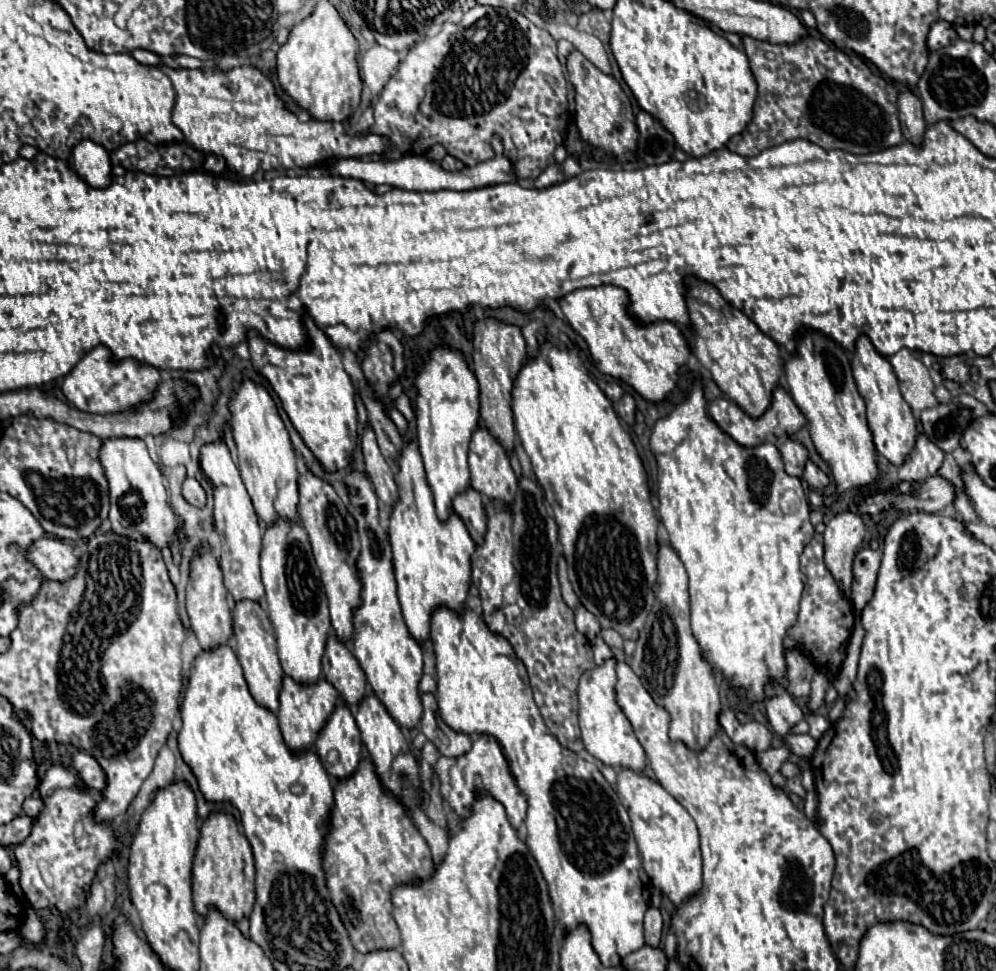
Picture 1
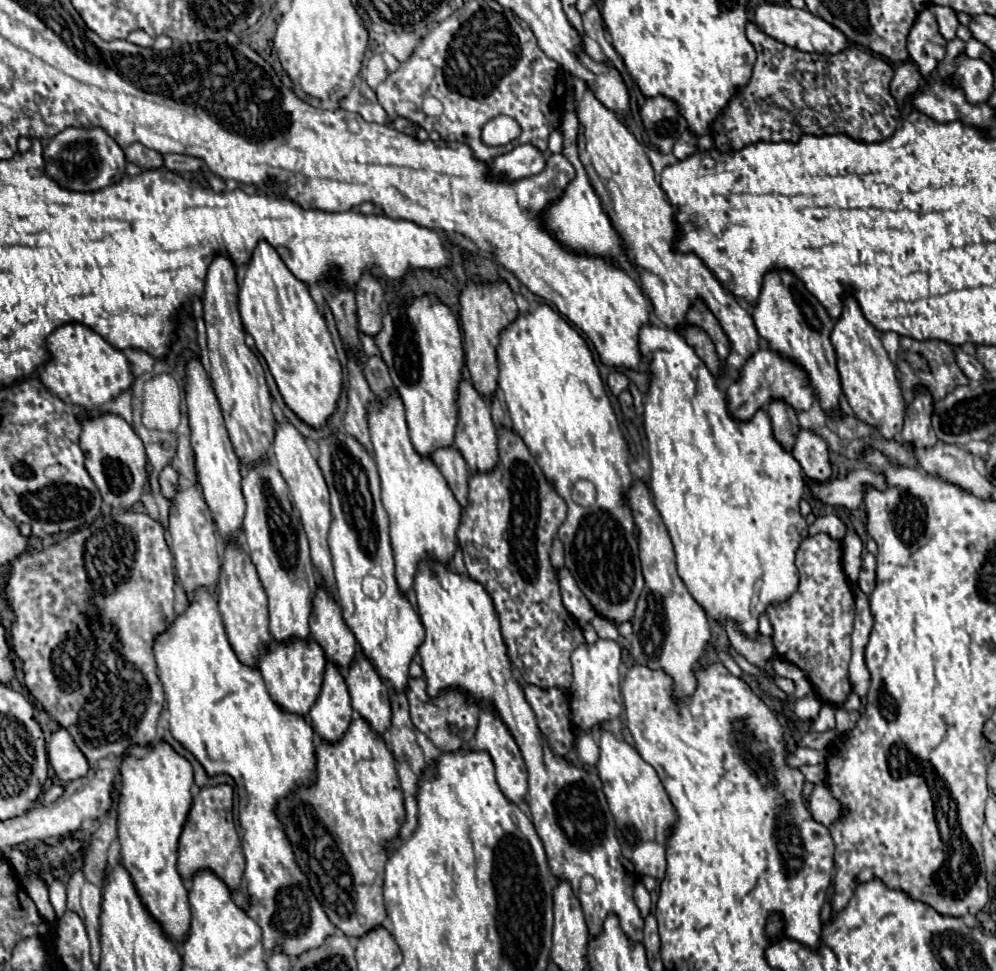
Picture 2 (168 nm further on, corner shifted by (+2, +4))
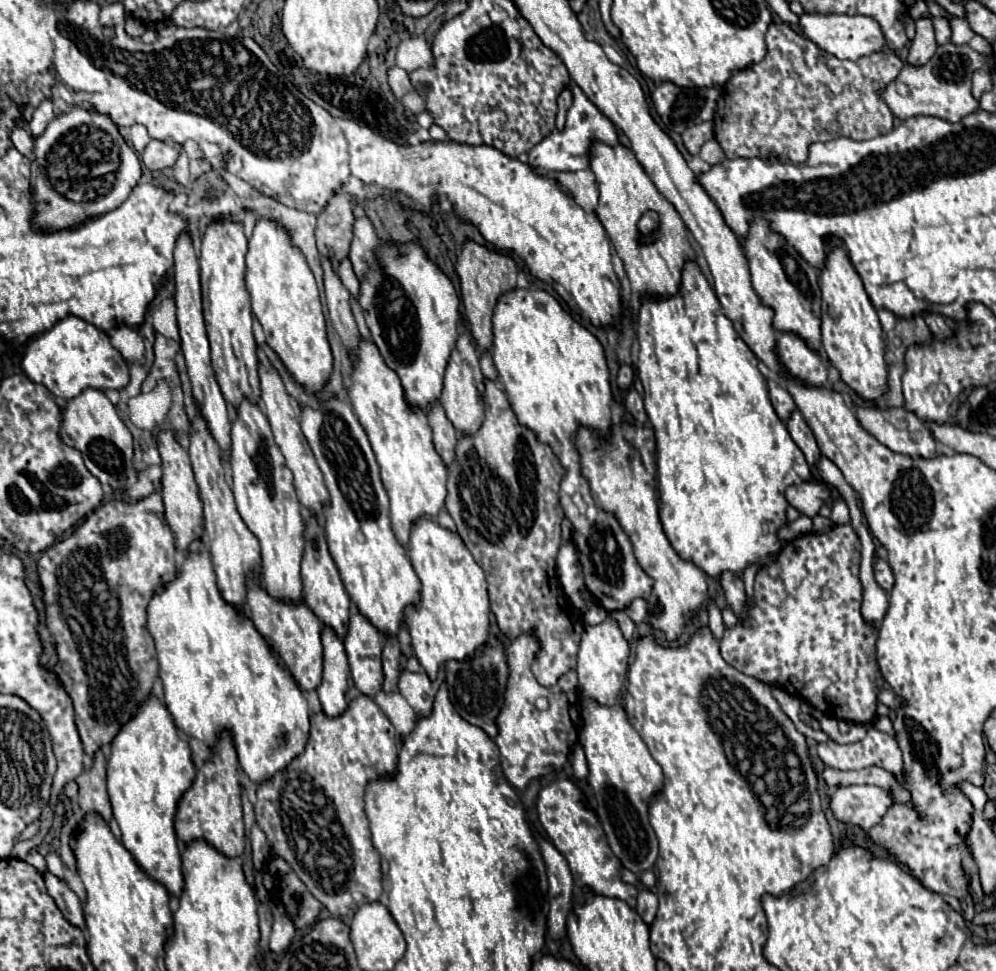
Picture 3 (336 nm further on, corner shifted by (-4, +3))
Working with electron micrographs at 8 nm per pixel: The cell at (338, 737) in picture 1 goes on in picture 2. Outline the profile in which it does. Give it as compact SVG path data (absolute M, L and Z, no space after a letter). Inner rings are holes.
M328 661L324 671L322 691L314 707L310 709L312 729L324 741L338 741L346 733L352 717L354 717L354 709L350 705L350 695L344 675L340 673L336 663Z

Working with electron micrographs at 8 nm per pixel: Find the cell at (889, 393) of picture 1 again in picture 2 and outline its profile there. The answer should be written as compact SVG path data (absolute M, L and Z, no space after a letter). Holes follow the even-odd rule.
M854 295L842 297L842 315L836 319L830 333L830 341L836 351L836 367L840 375L842 393L848 399L854 415L880 429L886 439L894 439L904 419L904 399L900 397L900 385L896 369L888 359L886 349L880 341L880 331L862 315Z

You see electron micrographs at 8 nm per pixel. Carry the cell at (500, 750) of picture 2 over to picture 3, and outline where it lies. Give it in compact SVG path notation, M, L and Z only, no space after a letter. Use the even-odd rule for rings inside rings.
M522 634L516 638L508 650L506 650L506 664L510 666L510 678L506 682L506 694L504 704L500 708L500 714L496 718L498 736L494 738L494 744L500 750L500 764L506 780L516 790L524 792L532 778L546 774L550 770L562 770L568 762L568 754L573 743L578 742L579 732L570 718L570 704L578 702L578 680L576 672L566 672L556 686L544 688L536 682L536 678L530 672L530 662L534 660L534 654L538 650L538 640L530 634ZM538 696L548 698L550 708L548 710L536 710L534 702Z

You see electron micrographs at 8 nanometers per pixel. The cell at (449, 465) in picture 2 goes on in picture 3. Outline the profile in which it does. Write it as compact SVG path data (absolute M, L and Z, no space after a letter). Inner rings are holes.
M436 402L432 406L432 410L428 412L428 424L430 424L432 434L434 434L436 452L440 454L442 462L446 466L450 466L450 462L454 462L454 450L458 446L458 432L454 430L452 422L446 418L440 402Z

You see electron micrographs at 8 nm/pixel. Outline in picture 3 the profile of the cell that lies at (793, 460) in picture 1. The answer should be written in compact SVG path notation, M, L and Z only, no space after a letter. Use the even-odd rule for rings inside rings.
M776 378L768 380L768 390L770 390L770 400L772 400L772 406L774 406L776 414L778 414L778 418L782 422L788 422L790 414L796 410L794 398L790 396L790 392Z

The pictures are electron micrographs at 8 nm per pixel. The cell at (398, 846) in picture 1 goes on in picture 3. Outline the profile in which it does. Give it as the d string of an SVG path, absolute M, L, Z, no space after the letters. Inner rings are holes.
M360 694L338 718L314 714L304 754L256 792L256 822L270 846L336 918L354 914L362 904L380 902L384 892L380 854L370 842L362 790L370 778L390 774L394 762L398 762L396 732L376 702Z

